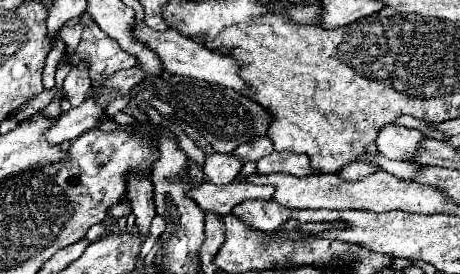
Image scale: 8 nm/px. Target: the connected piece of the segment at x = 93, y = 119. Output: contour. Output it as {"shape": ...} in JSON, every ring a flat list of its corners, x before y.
{"shape":[[87,99,83,105,73,107,69,113,61,113,57,125,53,125,45,133,47,141,53,141,53,145,59,145,63,141,73,141,81,133,95,129,105,117,107,117,105,107,93,99]]}

